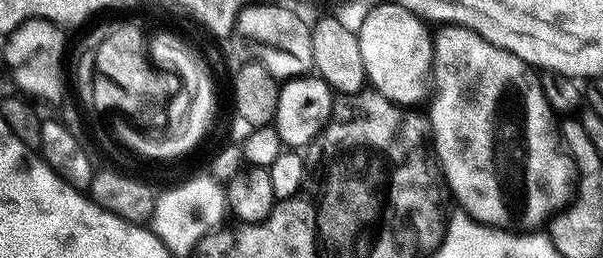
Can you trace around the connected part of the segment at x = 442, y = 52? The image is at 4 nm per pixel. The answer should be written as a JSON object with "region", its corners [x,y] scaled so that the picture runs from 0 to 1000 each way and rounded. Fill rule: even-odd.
{"region":[[[779,101],[769,109],[735,109],[718,140],[718,326],[721,310],[721,376],[715,388],[715,450],[711,446],[711,512],[721,523],[718,589],[731,655],[731,678],[760,802],[784,853],[806,868],[811,884],[852,891],[861,907],[874,907],[892,868],[905,872],[922,829],[932,826],[950,771],[947,678],[954,651],[944,609],[934,593],[930,543],[900,543],[904,512],[910,535],[930,535],[924,508],[922,438],[914,430],[910,395],[900,360],[894,314],[896,283],[882,252],[872,248],[857,209],[842,186],[828,186],[818,163],[806,159]],[[847,442],[877,442],[884,465],[877,512],[894,519],[897,543],[884,543],[881,589],[881,667],[867,651],[871,628],[861,612],[844,620],[841,651],[831,620],[831,535],[824,527],[824,488],[841,473]]]}

